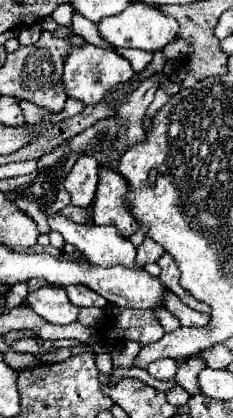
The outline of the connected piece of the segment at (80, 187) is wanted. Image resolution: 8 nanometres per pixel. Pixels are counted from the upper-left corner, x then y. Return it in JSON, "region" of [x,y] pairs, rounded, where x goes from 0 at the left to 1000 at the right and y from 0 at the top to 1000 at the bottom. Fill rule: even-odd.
{"region":[[[348,376],[322,390],[322,404],[279,428],[275,447],[305,467],[305,490],[391,486],[425,433],[425,385],[408,376]]]}

